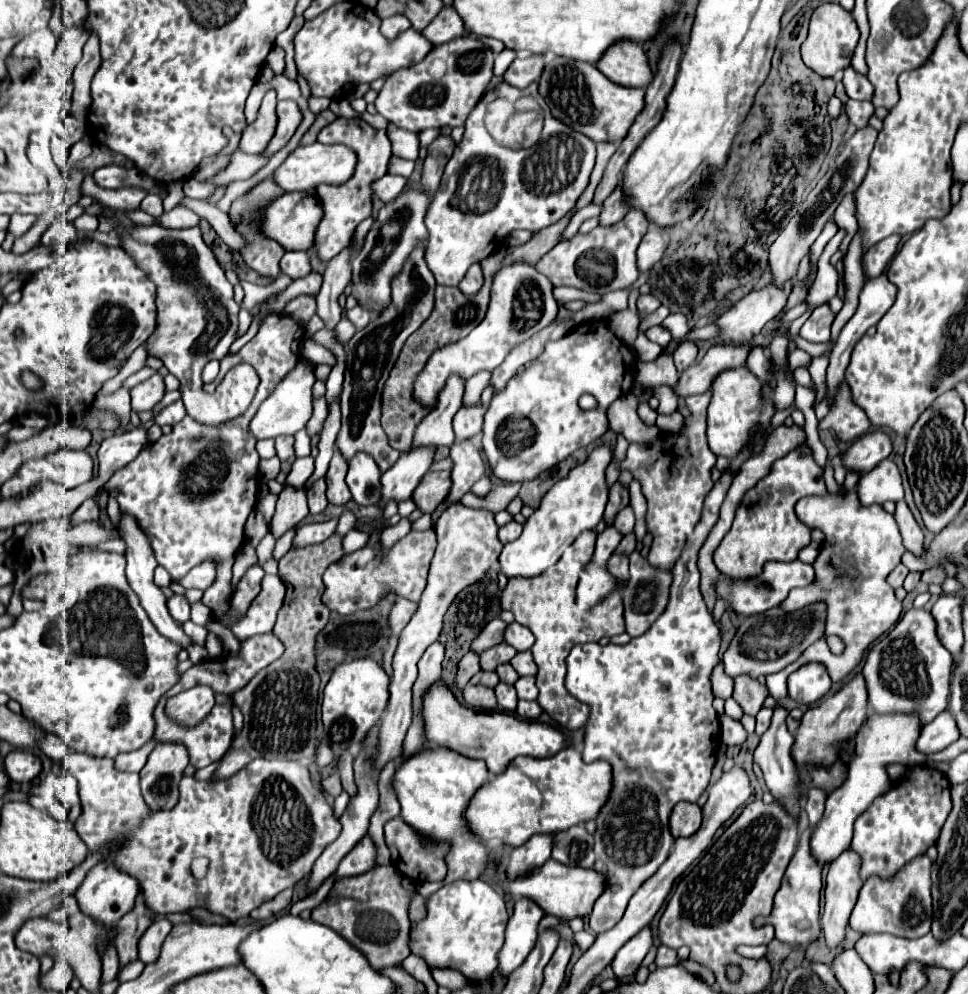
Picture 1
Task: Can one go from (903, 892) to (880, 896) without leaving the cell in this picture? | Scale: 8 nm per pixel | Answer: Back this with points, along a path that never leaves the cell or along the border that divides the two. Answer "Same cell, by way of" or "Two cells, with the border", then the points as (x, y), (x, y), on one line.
Same cell, by way of (890, 891)

